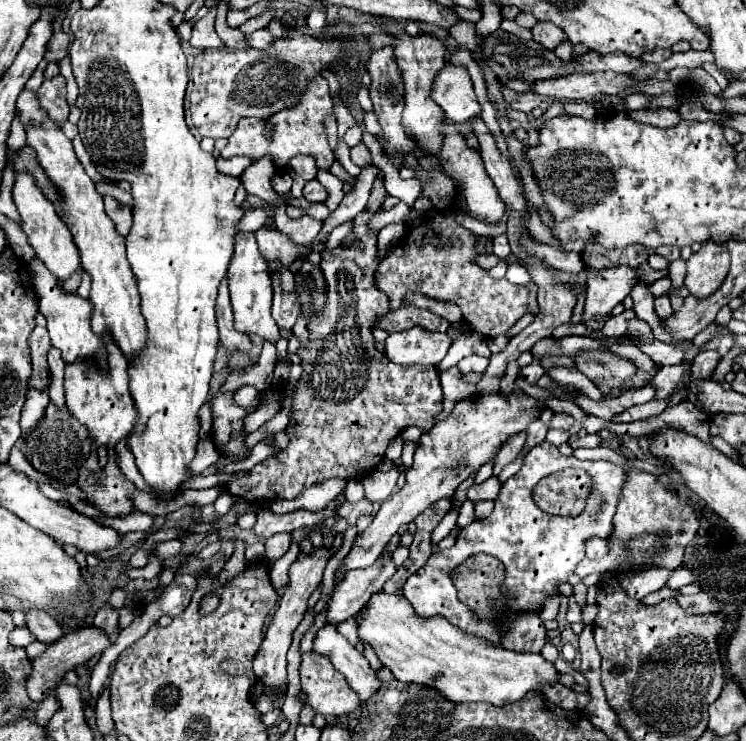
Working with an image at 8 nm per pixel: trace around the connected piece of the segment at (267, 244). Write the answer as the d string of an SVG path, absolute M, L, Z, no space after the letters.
M261 227L257 231L257 243L265 259L279 259L287 267L297 259L297 255L307 251L307 247L297 247L295 243L291 243L291 239L279 229L269 227Z

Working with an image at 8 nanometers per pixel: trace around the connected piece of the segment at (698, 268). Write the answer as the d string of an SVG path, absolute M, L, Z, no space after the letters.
M707 241L687 261L685 287L695 299L707 299L723 285L727 271L729 271L727 245Z

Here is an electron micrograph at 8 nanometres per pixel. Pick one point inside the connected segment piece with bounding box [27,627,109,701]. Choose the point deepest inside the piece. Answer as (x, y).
(47, 670)

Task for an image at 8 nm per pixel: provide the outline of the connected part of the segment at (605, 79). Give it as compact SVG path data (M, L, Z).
M615 71L603 73L571 73L565 77L555 77L535 83L533 93L551 95L555 99L585 99L591 95L617 95L627 99L631 93L637 93L635 79L629 75L619 75Z

